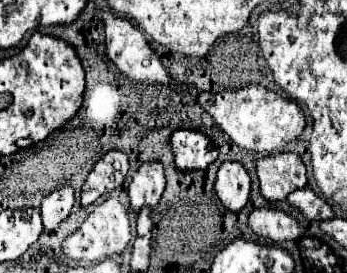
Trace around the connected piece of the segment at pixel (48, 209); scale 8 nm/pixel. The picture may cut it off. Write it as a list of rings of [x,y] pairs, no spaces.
[[[65,185],[61,189],[55,189],[55,195],[47,195],[41,203],[41,215],[43,215],[43,227],[47,231],[55,229],[61,221],[65,221],[71,213],[71,207],[75,203],[75,191],[71,185]]]

